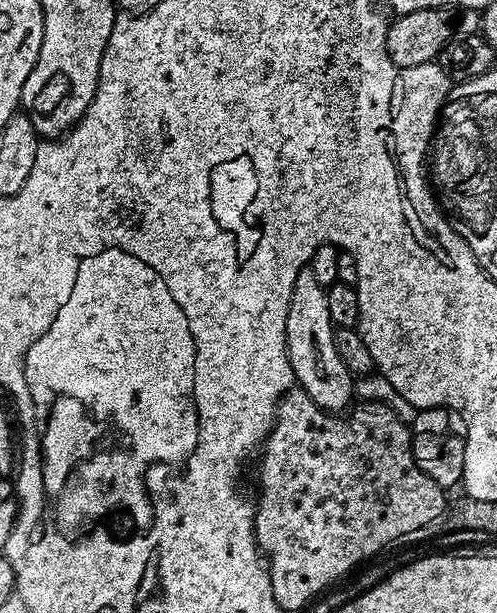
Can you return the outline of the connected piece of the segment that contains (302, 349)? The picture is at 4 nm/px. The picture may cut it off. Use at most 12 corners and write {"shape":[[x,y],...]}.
{"shape":[[295,274],[285,353],[296,383],[341,414],[355,377],[335,348],[326,285]]}

